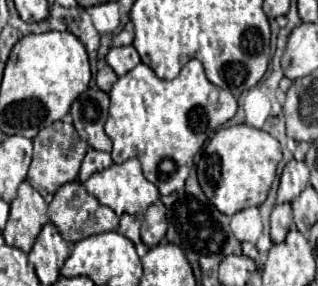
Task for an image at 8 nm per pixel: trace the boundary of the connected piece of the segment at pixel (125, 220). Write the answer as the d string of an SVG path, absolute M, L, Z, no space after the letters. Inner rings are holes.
M124 213L124 215L120 217L120 225L118 225L116 231L118 231L120 235L128 237L128 239L136 245L138 255L144 255L144 253L146 253L146 247L144 247L144 243L140 241L140 225L142 225L142 221L140 221L138 217Z

